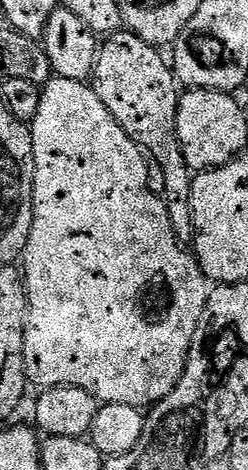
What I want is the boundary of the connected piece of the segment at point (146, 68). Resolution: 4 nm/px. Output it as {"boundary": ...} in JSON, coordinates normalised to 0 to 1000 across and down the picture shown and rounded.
{"boundary":[[[464,68],[399,100],[371,185],[403,217],[435,226],[452,251],[468,251],[476,266],[516,285],[516,294],[532,294],[532,302],[609,343],[641,349],[661,370],[661,409],[649,419],[669,428],[694,489],[726,515],[766,515],[782,506],[766,428],[782,374],[718,300],[726,187],[673,121],[665,128],[637,111],[649,109],[625,96],[581,89],[540,68]]]}

